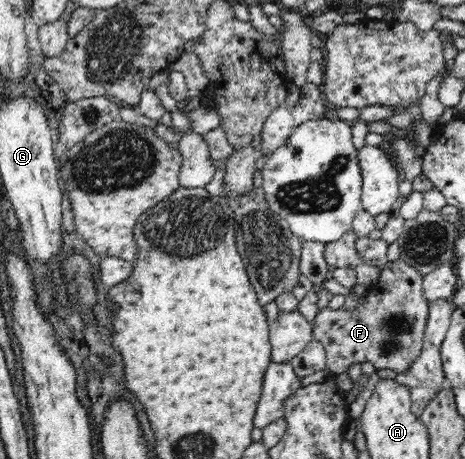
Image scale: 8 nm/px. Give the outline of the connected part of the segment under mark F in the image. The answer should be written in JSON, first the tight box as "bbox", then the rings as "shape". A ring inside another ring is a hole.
{"bbox":[312,258,429,374],"shape":[[[400,258],[387,262],[380,268],[380,275],[374,283],[368,285],[364,297],[358,299],[354,311],[339,309],[333,311],[329,307],[322,309],[312,323],[313,339],[319,341],[325,349],[327,367],[335,374],[345,372],[354,363],[370,361],[376,370],[392,369],[396,373],[404,373],[412,362],[420,355],[427,319],[429,317],[429,303],[425,298],[422,282],[423,277],[413,267]]]}

